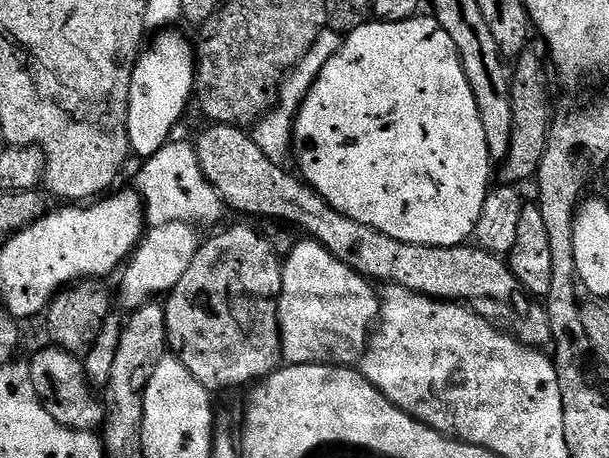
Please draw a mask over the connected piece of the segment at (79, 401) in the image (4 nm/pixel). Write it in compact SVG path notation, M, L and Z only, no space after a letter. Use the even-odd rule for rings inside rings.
M47 348L38 350L30 357L28 367L34 391L38 391L42 407L46 407L46 411L50 411L50 416L58 419L62 427L70 427L83 433L99 430L104 424L104 402L97 390L89 385L88 377L84 374L83 360L77 354L68 353L64 349Z

